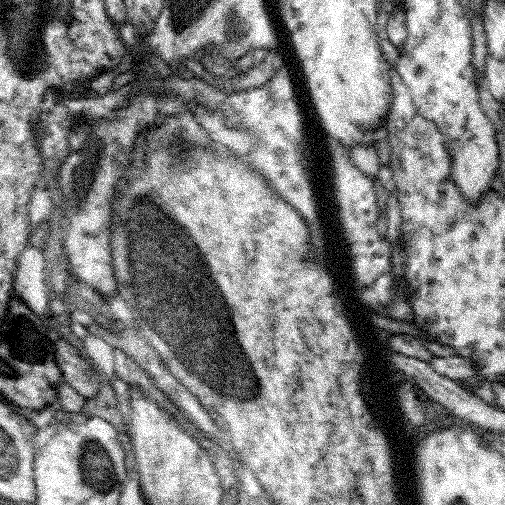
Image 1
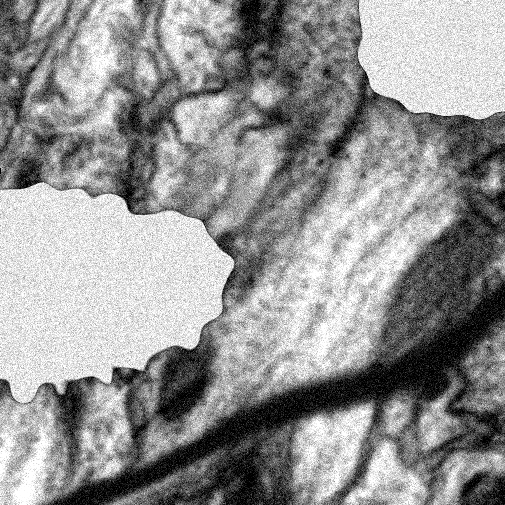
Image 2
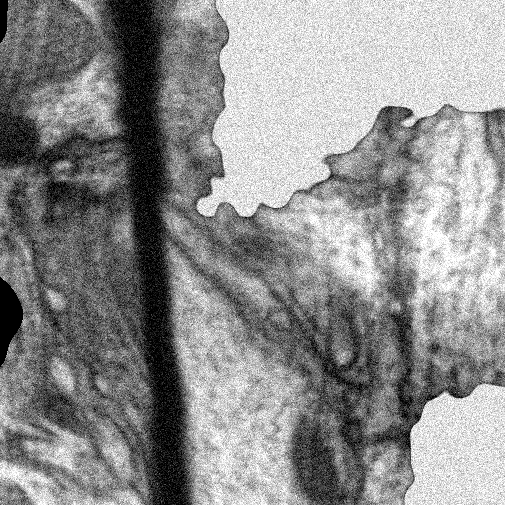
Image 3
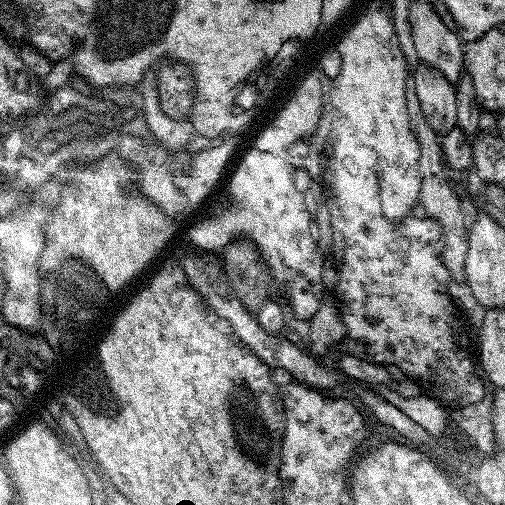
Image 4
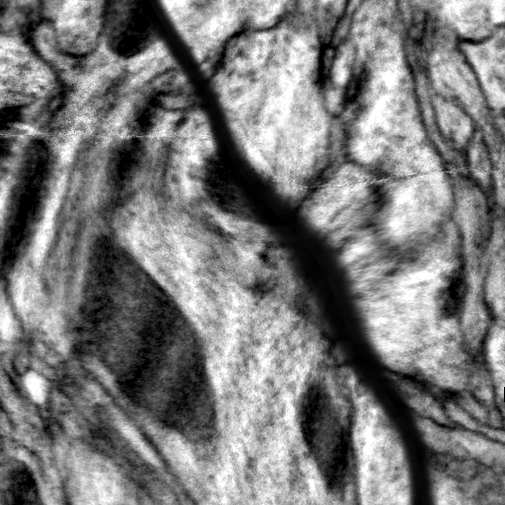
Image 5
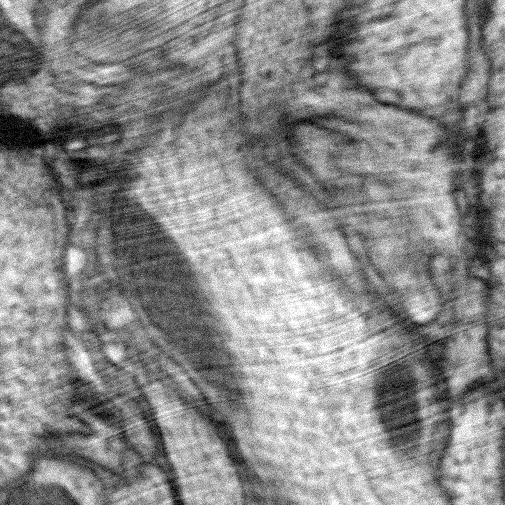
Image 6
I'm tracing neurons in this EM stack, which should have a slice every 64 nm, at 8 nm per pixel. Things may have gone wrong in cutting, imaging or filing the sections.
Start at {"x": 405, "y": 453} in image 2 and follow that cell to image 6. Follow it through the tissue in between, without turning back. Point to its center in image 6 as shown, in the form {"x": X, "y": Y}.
{"x": 132, "y": 463}

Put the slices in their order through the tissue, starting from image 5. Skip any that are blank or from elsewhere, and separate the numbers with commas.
5, 1, 4, 3, 6, 2

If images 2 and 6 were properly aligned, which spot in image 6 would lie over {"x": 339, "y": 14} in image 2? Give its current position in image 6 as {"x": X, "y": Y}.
{"x": 264, "y": 19}

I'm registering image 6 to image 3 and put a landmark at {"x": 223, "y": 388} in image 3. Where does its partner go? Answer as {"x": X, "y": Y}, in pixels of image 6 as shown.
{"x": 316, "y": 357}

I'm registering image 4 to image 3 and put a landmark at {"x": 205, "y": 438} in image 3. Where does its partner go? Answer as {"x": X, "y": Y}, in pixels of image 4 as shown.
{"x": 157, "y": 382}

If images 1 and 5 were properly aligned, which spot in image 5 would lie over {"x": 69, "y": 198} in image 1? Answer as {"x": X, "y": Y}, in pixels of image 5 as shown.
{"x": 13, "y": 225}

